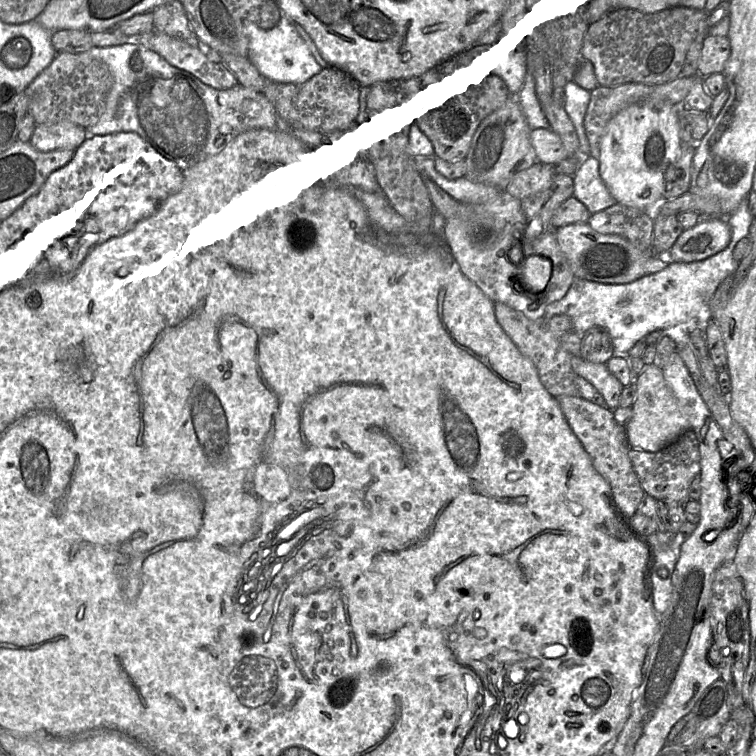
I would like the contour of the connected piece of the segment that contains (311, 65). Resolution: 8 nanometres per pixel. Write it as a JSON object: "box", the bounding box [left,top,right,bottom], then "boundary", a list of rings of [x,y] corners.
{"box":[243,12,322,85],"boundary":[[[283,12],[272,29],[264,30],[252,21],[245,21],[243,30],[249,40],[247,58],[267,80],[276,84],[303,85],[321,72],[322,67],[300,36],[298,26]]]}

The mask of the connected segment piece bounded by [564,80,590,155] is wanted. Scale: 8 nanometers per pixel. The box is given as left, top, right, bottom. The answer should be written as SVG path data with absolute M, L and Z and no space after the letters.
M570 80L564 86L564 96L564 109L575 127L579 147L581 151L589 155L589 143L584 128L584 117L590 99L590 91Z

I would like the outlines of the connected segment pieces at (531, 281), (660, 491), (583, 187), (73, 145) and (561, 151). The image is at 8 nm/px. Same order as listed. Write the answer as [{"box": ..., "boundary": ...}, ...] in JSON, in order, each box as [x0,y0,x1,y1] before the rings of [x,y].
[{"box":[515,255,551,292],"boundary":[[[531,255],[523,257],[515,265],[516,278],[526,290],[538,292],[545,288],[551,273],[551,265],[548,260]]]},{"box":[628,431,700,502],"boundary":[[[685,431],[672,443],[656,452],[629,448],[628,456],[646,495],[653,497],[656,501],[687,502],[689,500],[688,488],[700,472],[699,442],[693,431]]]},{"box":[573,157,615,214],"boundary":[[[588,157],[573,176],[573,196],[592,214],[615,204],[599,174],[599,159]]]},{"box":[30,121,88,152],"boundary":[[[60,121],[36,126],[30,144],[39,152],[76,151],[88,138],[88,131],[75,123]]]},{"box":[529,127,568,165],"boundary":[[[551,127],[533,128],[530,130],[529,138],[538,161],[553,165],[568,158],[560,137]]]}]

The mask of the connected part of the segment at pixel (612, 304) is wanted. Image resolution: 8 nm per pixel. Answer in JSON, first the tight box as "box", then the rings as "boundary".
{"box":[545,201,754,356],"boundary":[[[744,201],[736,210],[726,217],[730,227],[730,240],[728,245],[720,252],[701,261],[695,262],[669,262],[664,269],[642,276],[628,284],[602,284],[597,282],[574,279],[566,294],[559,300],[546,307],[545,318],[554,315],[567,316],[572,323],[573,332],[583,334],[592,327],[604,329],[611,342],[614,355],[626,356],[635,343],[643,339],[647,334],[655,330],[675,331],[679,333],[690,324],[705,325],[710,321],[708,303],[714,295],[717,287],[728,276],[732,275],[738,263],[734,260],[733,251],[736,244],[747,237],[750,225],[754,217]]]}

